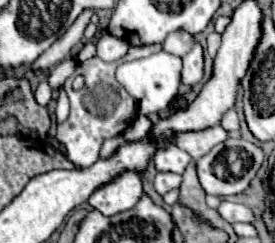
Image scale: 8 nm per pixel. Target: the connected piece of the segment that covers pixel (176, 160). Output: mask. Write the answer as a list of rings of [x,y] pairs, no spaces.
[[[168,146],[164,150],[158,150],[154,156],[154,166],[158,172],[174,172],[182,174],[190,162],[190,154],[180,150],[178,146]]]

